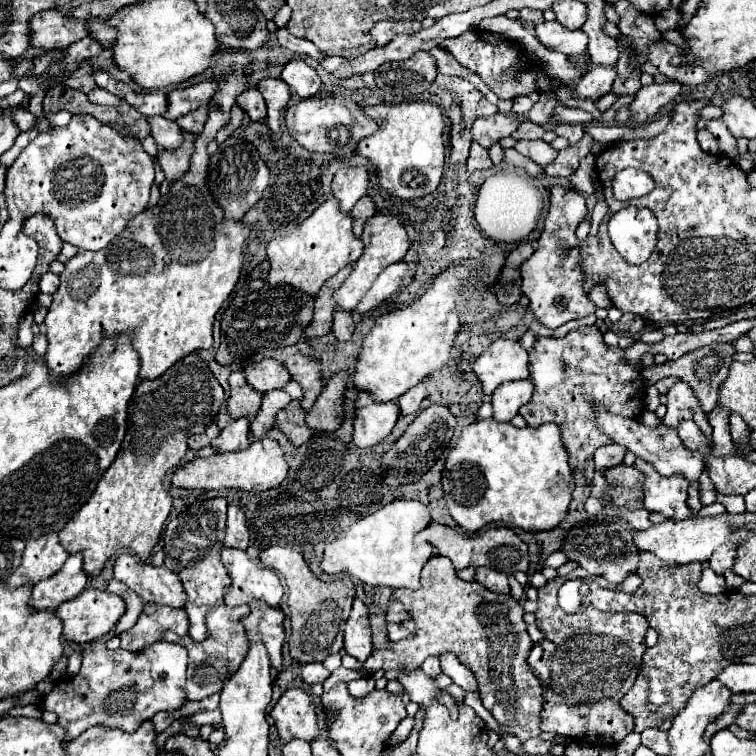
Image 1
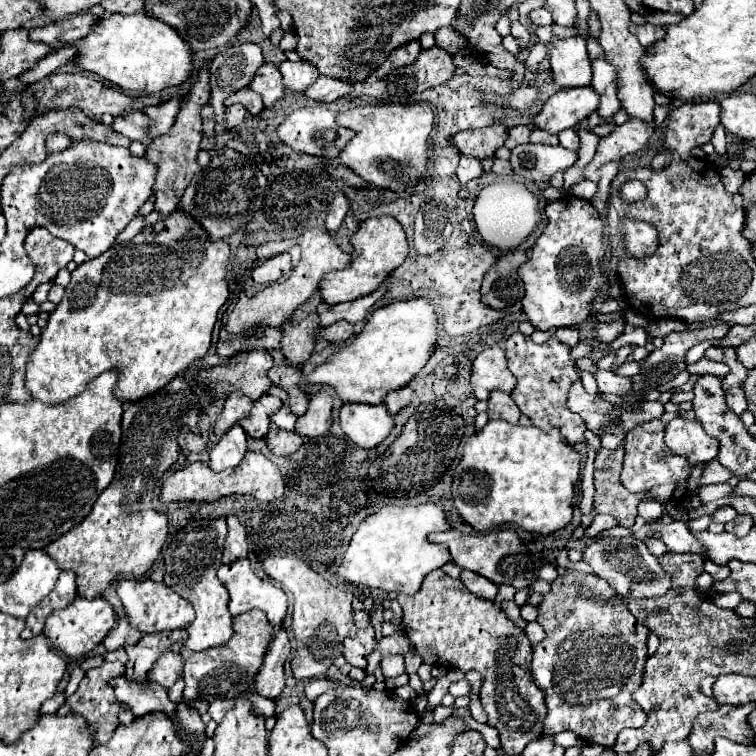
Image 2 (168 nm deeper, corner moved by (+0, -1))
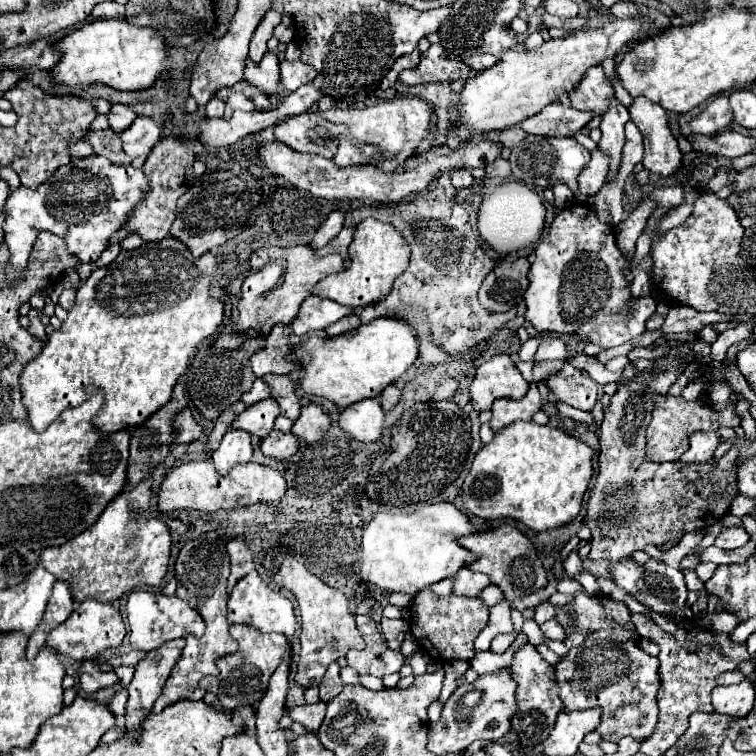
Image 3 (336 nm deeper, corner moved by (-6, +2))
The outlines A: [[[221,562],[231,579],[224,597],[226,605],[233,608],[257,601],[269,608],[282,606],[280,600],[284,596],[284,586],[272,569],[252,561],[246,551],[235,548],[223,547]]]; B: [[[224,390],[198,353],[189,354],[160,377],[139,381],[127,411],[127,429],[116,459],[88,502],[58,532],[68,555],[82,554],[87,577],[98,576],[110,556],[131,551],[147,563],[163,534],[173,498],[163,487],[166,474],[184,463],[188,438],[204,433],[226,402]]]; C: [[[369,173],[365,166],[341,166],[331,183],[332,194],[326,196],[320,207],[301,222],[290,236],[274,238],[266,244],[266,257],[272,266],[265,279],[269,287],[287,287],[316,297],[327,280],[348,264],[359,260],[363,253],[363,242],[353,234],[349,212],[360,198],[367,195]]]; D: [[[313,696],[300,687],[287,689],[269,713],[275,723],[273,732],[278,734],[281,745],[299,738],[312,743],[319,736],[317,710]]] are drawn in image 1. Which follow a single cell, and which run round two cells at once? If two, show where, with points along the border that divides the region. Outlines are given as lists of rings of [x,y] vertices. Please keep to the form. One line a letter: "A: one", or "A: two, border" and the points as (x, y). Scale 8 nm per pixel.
A: one
B: one
C: two, border (331, 194), (335, 197), (338, 208), (348, 215)
D: one

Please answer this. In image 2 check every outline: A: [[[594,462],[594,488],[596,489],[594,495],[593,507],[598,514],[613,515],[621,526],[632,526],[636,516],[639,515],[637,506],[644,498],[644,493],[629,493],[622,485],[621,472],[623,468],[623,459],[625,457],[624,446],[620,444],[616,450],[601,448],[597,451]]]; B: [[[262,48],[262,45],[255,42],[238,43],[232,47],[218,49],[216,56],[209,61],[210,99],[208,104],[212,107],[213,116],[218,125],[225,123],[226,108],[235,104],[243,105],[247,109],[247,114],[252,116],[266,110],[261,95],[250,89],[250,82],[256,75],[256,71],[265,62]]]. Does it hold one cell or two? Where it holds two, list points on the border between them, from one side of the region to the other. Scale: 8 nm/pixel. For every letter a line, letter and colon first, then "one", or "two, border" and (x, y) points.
A: one
B: two, border (249, 86), (232, 92), (223, 101), (227, 106)

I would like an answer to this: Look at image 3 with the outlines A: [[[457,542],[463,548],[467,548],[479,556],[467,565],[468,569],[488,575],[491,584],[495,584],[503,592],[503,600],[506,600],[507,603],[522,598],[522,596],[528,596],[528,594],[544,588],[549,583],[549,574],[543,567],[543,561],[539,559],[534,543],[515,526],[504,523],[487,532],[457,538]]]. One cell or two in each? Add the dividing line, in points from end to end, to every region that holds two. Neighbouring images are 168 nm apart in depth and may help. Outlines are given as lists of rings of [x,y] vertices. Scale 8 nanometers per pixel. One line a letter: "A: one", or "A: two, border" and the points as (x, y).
A: one

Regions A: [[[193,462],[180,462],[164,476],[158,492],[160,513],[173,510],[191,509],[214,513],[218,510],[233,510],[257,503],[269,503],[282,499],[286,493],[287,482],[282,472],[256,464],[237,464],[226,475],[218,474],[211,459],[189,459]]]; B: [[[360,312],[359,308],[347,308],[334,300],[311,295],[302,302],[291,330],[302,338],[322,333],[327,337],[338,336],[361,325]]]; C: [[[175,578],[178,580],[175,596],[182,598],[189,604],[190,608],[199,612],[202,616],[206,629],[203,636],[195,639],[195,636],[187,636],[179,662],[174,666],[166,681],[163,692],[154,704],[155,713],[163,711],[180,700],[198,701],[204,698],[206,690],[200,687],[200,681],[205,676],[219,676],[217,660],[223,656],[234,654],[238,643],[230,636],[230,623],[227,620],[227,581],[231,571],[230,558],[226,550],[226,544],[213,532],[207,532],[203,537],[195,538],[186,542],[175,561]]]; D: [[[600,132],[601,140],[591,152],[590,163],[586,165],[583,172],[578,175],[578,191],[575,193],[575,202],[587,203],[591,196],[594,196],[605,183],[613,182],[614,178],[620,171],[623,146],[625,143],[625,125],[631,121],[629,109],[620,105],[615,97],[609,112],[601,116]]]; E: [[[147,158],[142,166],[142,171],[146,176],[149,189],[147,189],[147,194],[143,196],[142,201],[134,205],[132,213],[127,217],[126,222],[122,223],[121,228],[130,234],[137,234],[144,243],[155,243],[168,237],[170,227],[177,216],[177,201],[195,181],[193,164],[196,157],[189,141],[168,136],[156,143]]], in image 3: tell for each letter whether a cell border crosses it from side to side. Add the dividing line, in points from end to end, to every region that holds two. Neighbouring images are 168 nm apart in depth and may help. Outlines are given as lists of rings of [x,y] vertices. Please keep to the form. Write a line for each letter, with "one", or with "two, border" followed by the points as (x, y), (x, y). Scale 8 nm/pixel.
A: one
B: two, border (358, 315), (355, 313), (345, 315), (330, 324), (322, 332)
C: one
D: two, border (595, 147), (609, 157), (605, 176), (606, 182)
E: one

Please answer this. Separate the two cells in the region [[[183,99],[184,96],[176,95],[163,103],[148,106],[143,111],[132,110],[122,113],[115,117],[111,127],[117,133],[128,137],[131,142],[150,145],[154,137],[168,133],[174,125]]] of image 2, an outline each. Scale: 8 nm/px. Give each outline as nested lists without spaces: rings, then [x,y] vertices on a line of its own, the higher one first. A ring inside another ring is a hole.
[[[176,95],[163,101],[163,103],[144,108],[144,114],[148,115],[148,118],[151,120],[151,135],[153,137],[159,137],[168,133],[169,129],[176,122],[176,115],[178,115],[183,99],[184,96]]]
[[[132,110],[115,117],[112,128],[117,133],[125,135],[131,142],[137,141],[144,146],[150,145],[153,140],[151,135],[151,120],[143,111]]]

